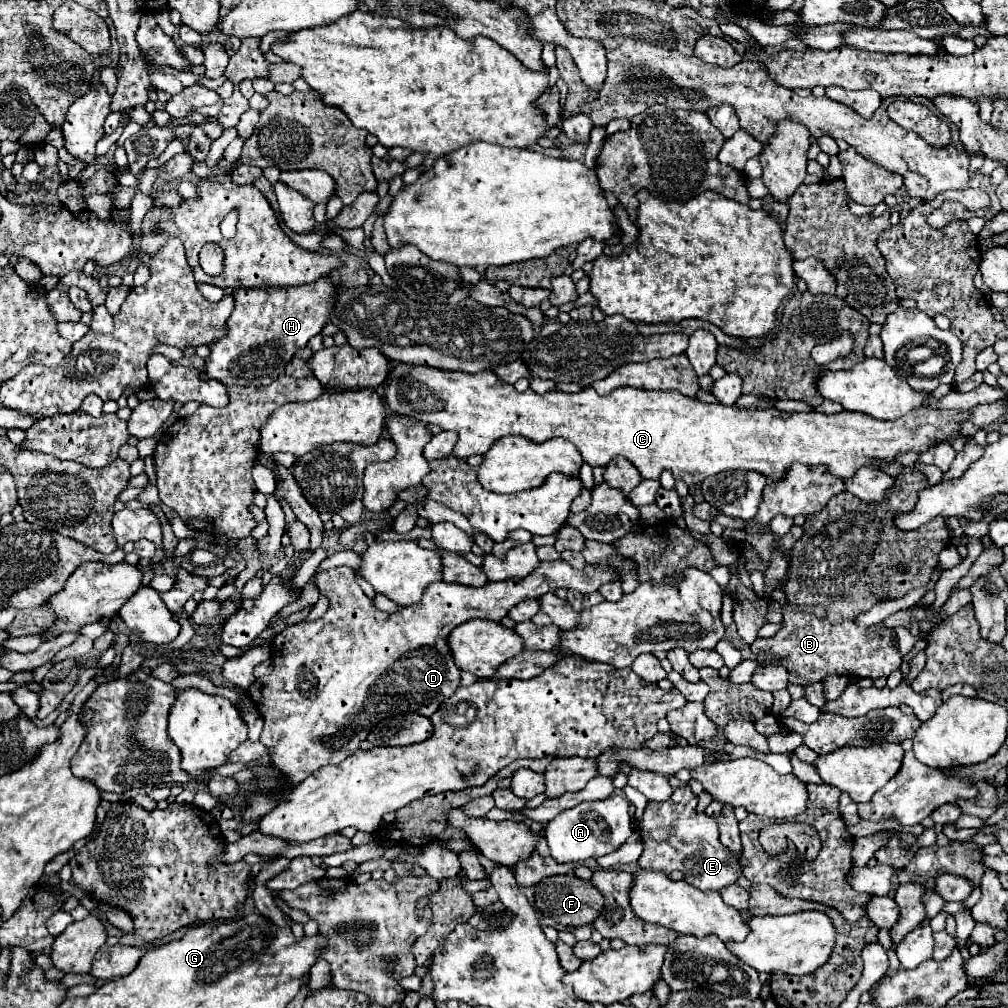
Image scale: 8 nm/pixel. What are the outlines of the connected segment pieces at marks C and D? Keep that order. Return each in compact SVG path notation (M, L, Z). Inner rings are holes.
M396 364L394 370L390 372L388 380L386 380L386 402L390 406L392 412L398 412L398 414L408 414L408 416L414 416L416 420L422 420L426 424L438 424L442 426L442 430L456 430L458 432L458 444L454 446L454 456L458 458L468 458L472 454L486 454L492 444L502 438L502 436L524 436L532 442L546 442L550 438L566 438L570 442L574 442L584 458L584 462L588 462L590 466L608 466L612 458L616 456L622 456L626 460L630 460L642 474L642 478L660 478L660 474L666 470L672 472L672 476L676 480L684 480L688 486L692 484L698 484L702 482L704 478L708 476L714 476L718 472L724 472L724 470L754 470L754 472L762 472L766 478L772 478L772 480L782 480L786 476L786 470L790 468L792 462L802 462L802 464L808 464L808 466L826 466L828 472L834 472L834 476L840 476L840 478L850 478L854 476L854 472L862 466L870 466L870 468L876 468L876 470L884 470L882 464L892 464L896 462L896 458L900 454L906 454L906 452L916 452L916 454L922 454L930 448L934 448L934 444L938 442L950 442L952 438L962 438L964 442L968 442L970 438L962 436L960 434L960 424L970 416L970 412L966 410L940 410L940 408L932 408L932 406L920 406L920 408L914 408L912 412L904 414L902 418L898 420L892 420L892 422L886 422L886 420L876 420L872 418L870 414L862 414L862 412L840 412L840 414L834 414L834 416L826 416L826 414L820 414L820 412L782 412L778 408L768 408L768 410L754 410L754 408L734 408L734 406L722 406L722 404L704 404L704 402L698 402L698 400L688 400L684 394L680 394L678 390L644 390L644 388L618 388L606 396L600 396L592 386L588 388L582 388L580 392L576 394L564 394L564 392L558 392L558 390L552 390L552 392L546 392L546 394L536 394L534 390L526 390L526 392L518 392L512 384L506 384L504 380L500 380L498 376L494 376L494 372L478 372L478 374L464 374L464 372L446 372L446 370L436 370L436 368L426 368L426 366L408 366L408 364Z
M560 560L560 562L542 562L542 564L536 568L536 572L532 572L532 574L526 576L526 578L506 580L506 582L488 582L486 586L480 586L480 588L462 586L462 584L448 584L448 582L434 582L434 584L430 584L430 586L426 588L426 594L424 594L424 598L420 600L420 604L406 606L406 608L402 608L402 610L398 610L398 612L394 612L394 614L388 616L388 612L380 612L380 610L374 606L374 602L360 590L360 586L358 586L356 580L354 580L352 568L340 566L340 568L332 568L332 570L320 572L320 574L316 576L318 588L320 588L322 594L326 594L326 596L330 598L330 606L328 606L326 614L324 614L320 620L294 624L294 626L284 628L280 634L276 634L274 640L272 640L272 664L274 664L274 670L272 670L268 676L264 676L264 678L254 680L254 682L246 688L248 698L256 704L258 712L260 712L260 716L262 716L262 720L264 720L264 730L262 730L262 734L260 734L260 742L270 750L272 762L288 776L288 780L290 780L292 784L298 784L298 782L302 782L304 778L308 778L314 770L318 770L318 768L322 768L322 766L326 766L326 764L340 764L340 762L346 760L350 754L354 754L356 750L360 750L360 742L366 740L368 732L370 732L380 720L384 720L386 716L416 712L416 714L420 714L420 716L430 718L430 716L440 708L440 704L442 704L446 698L450 698L450 696L458 690L458 686L460 686L460 670L458 670L458 666L454 664L454 656L450 654L450 646L448 646L448 640L446 640L446 636L450 636L450 632L452 632L458 624L470 620L470 618L486 618L486 620L498 620L498 622L500 622L500 620L510 612L512 606L516 606L518 602L522 602L522 600L526 600L526 598L540 598L540 596L544 596L546 592L554 592L556 588L570 588L570 590L588 594L588 592L596 592L602 584L606 584L606 582L610 582L610 580L616 580L616 578L618 578L618 574L616 574L614 568L600 568L600 566L588 564L584 570L578 572L578 570L574 570L574 568L572 568L568 562L564 562L564 560Z

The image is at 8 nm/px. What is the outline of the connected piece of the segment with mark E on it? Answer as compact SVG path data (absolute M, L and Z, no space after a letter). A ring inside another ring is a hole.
M690 786L676 788L672 798L658 804L648 802L644 808L644 816L640 820L640 836L644 844L644 852L638 858L638 866L642 870L656 870L670 874L672 870L680 870L684 880L700 890L720 892L722 888L736 884L742 876L740 856L734 856L720 840L718 826L712 816L706 812L698 812L698 796L690 790Z

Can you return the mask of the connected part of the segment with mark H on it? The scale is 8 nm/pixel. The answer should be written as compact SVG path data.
M330 276L316 280L312 284L294 286L294 288L236 288L234 290L234 312L228 318L226 334L210 346L210 358L202 372L204 378L216 378L218 382L246 384L246 386L266 386L284 374L284 366L290 362L294 352L308 344L308 340L322 332L328 322L330 308L334 308L334 282Z

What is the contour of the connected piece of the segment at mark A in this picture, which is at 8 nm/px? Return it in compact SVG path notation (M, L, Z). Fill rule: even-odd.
M620 794L608 796L606 800L582 802L566 812L560 812L552 822L546 824L544 836L552 850L552 858L558 864L576 864L588 858L600 858L604 854L616 852L632 834L632 820L628 816L628 800Z

